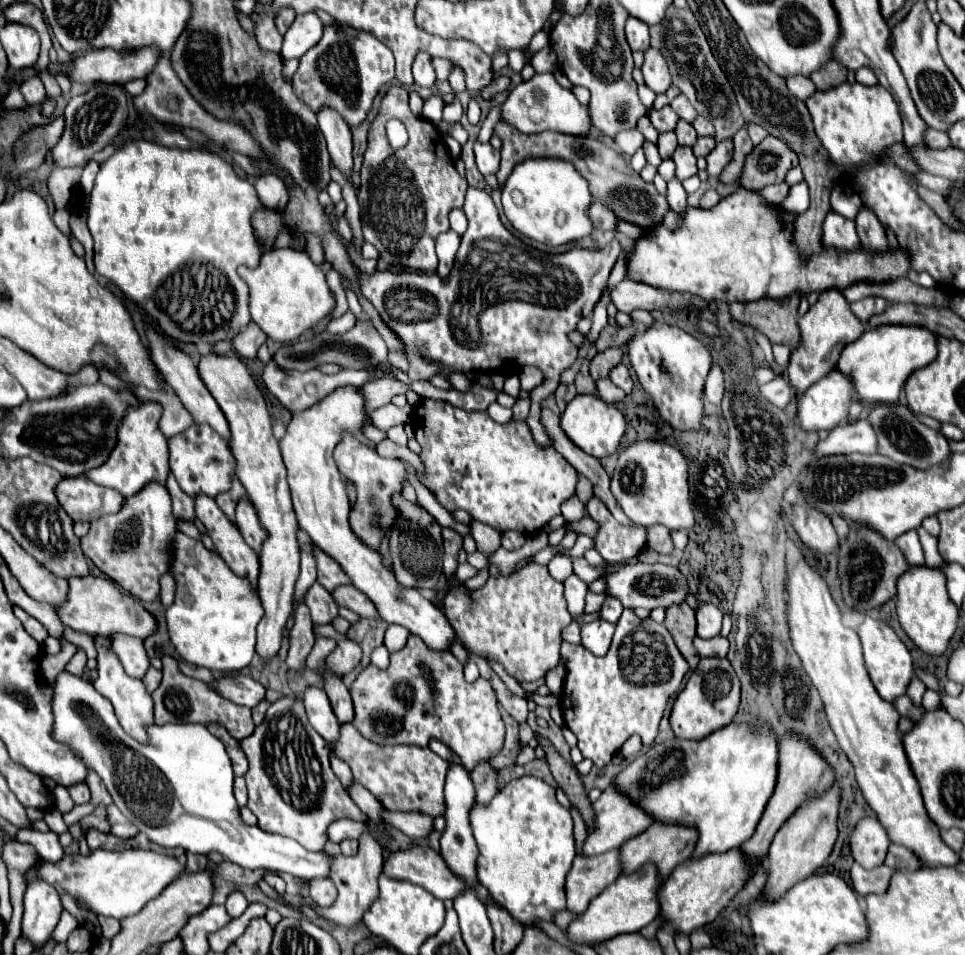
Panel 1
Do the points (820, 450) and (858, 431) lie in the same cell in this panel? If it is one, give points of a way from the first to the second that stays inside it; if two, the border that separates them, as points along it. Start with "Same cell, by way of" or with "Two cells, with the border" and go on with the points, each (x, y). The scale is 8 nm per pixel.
Same cell, by way of (835, 442)

